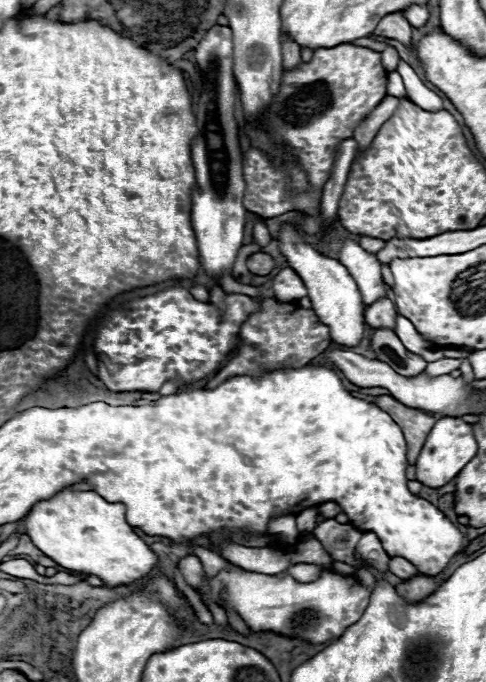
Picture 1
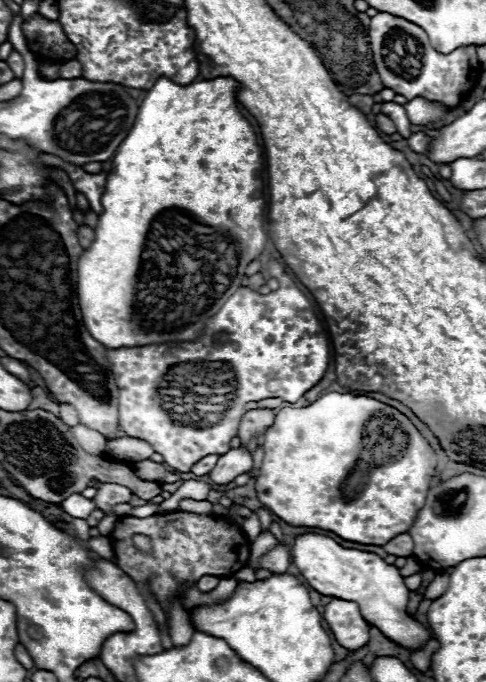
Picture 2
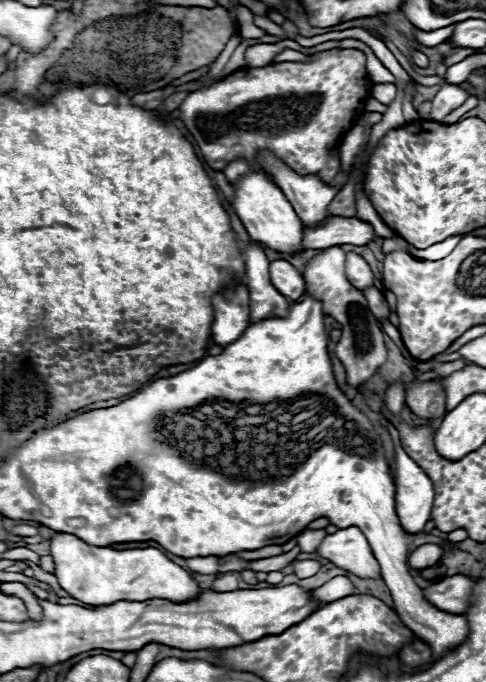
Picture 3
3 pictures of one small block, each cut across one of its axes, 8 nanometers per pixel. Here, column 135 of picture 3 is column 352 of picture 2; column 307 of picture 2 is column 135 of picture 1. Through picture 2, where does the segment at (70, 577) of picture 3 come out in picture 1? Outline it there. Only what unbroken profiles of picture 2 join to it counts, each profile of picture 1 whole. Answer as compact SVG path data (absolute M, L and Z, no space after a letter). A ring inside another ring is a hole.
M64 488L54 498L34 504L24 518L24 524L34 546L56 564L70 572L100 576L108 586L136 582L148 576L158 564L156 554L126 522L124 506L110 504L92 490L74 492Z

